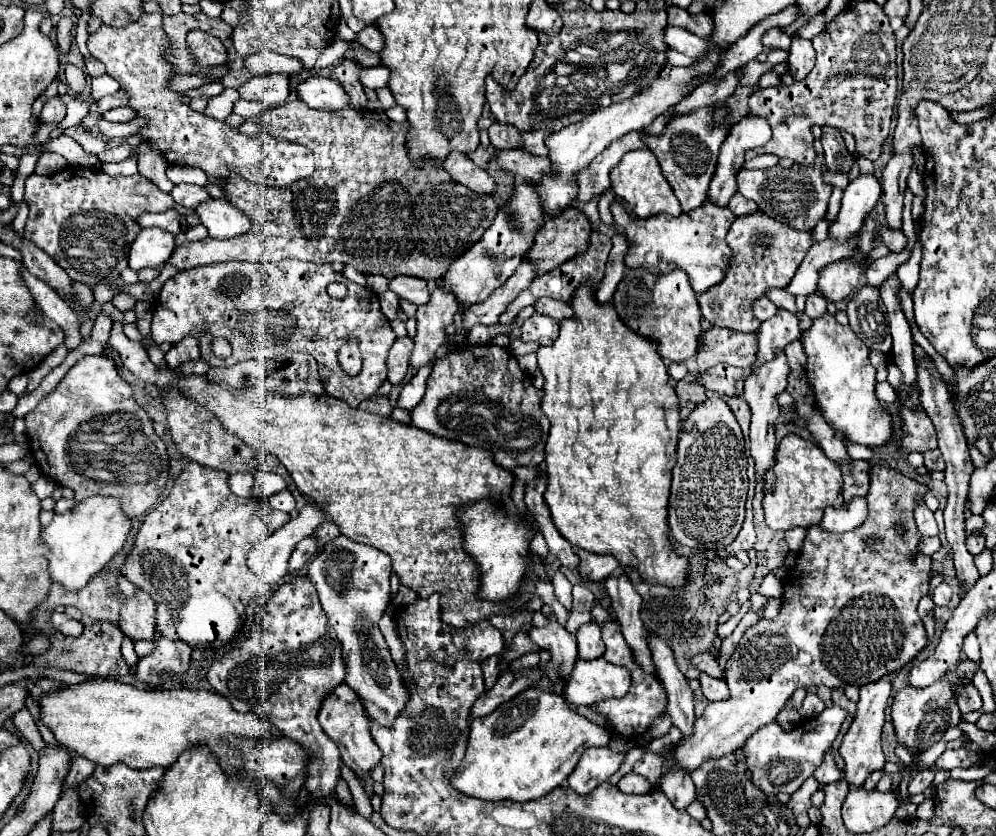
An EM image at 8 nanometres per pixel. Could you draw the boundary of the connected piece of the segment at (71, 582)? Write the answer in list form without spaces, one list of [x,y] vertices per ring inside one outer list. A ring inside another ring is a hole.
[[[89,497],[63,515],[55,515],[53,521],[41,531],[41,541],[51,547],[45,554],[49,561],[49,575],[53,583],[59,583],[67,591],[83,589],[123,547],[131,529],[129,517],[121,511],[115,497]]]

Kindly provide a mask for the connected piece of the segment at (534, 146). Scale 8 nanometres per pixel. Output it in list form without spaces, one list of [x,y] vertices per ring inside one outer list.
[[[545,129],[523,133],[523,149],[533,153],[533,155],[547,157],[547,153],[549,153],[549,149],[545,149],[545,137],[547,135],[549,135],[549,131],[545,131]]]

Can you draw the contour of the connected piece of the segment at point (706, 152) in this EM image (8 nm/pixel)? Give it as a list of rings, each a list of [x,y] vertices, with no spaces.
[[[703,107],[669,121],[669,127],[661,137],[645,139],[647,147],[657,155],[659,165],[669,185],[673,187],[677,199],[681,201],[685,213],[697,209],[707,199],[709,177],[713,177],[713,169],[717,165],[717,153],[725,137],[727,137],[727,129],[713,127],[711,123],[711,107]]]

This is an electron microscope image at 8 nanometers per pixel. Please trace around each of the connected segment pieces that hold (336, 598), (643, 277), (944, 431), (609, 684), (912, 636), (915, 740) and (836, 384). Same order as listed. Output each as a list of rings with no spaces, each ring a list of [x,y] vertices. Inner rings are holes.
[[[345,535],[329,541],[329,545],[323,547],[307,571],[313,585],[317,587],[321,607],[343,645],[347,667],[345,683],[361,697],[367,715],[377,719],[381,725],[391,725],[409,699],[401,675],[391,659],[389,647],[377,627],[381,613],[389,605],[391,573],[391,561],[385,553],[373,549],[371,545],[357,543]]]
[[[645,267],[629,269],[613,295],[615,309],[635,333],[659,341],[659,353],[669,361],[687,361],[695,355],[701,337],[701,311],[697,295],[683,269],[655,275]]]
[[[919,369],[919,375],[917,375],[917,381],[919,381],[919,387],[921,387],[921,405],[923,409],[927,411],[927,415],[931,417],[935,429],[937,429],[937,439],[939,439],[939,451],[943,453],[943,459],[945,459],[945,483],[947,483],[947,489],[949,489],[949,497],[947,497],[947,505],[945,505],[945,535],[947,535],[947,543],[951,547],[951,553],[953,553],[953,561],[955,561],[955,569],[957,569],[957,577],[959,581],[967,583],[967,587],[971,587],[977,577],[979,577],[979,571],[973,563],[973,555],[967,551],[967,545],[965,545],[965,509],[967,509],[967,495],[969,495],[969,479],[975,471],[975,465],[969,457],[969,447],[967,447],[967,439],[965,435],[961,433],[961,423],[959,423],[959,417],[957,413],[953,411],[953,405],[949,401],[949,389],[943,381],[937,381],[929,375],[929,371],[925,369]]]
[[[603,657],[593,661],[579,659],[569,681],[565,681],[571,705],[591,705],[609,697],[623,697],[629,691],[631,675],[625,667],[613,665]]]
[[[873,465],[869,471],[867,521],[863,521],[857,529],[841,533],[839,537],[835,535],[833,539],[827,539],[827,533],[823,533],[817,525],[807,529],[801,559],[791,569],[785,581],[783,607],[777,615],[777,621],[761,619],[757,625],[745,631],[735,653],[725,663],[725,681],[729,685],[731,697],[727,701],[715,701],[707,705],[707,709],[695,723],[693,735],[677,741],[671,747],[669,755],[663,757],[663,773],[671,765],[683,767],[687,773],[693,773],[693,769],[697,769],[701,761],[733,755],[759,727],[775,721],[777,713],[785,707],[787,699],[799,687],[861,687],[865,683],[881,679],[891,671],[901,669],[927,645],[925,627],[921,617],[917,615],[917,603],[923,595],[929,593],[931,557],[917,551],[921,533],[917,533],[913,517],[913,509],[917,507],[917,501],[923,501],[927,489],[927,485],[899,473],[897,469]],[[869,535],[879,539],[875,549],[863,545],[863,539]]]
[[[965,659],[957,665],[955,671],[949,671],[945,677],[941,677],[939,681],[935,681],[933,685],[925,687],[925,689],[911,689],[911,687],[903,687],[897,695],[895,701],[891,705],[891,717],[893,717],[893,725],[895,725],[895,733],[897,733],[897,741],[907,747],[911,753],[913,749],[917,751],[927,751],[931,745],[939,743],[939,735],[943,737],[943,733],[949,727],[955,727],[957,721],[961,719],[959,715],[959,707],[955,701],[955,693],[953,693],[953,685],[957,679],[961,677],[973,677],[975,673],[975,663]]]
[[[825,313],[801,333],[801,345],[807,353],[805,373],[825,421],[833,429],[843,431],[849,441],[867,447],[883,445],[891,437],[891,415],[875,397],[875,367],[869,363],[865,343],[855,337],[849,325],[841,325],[835,315]]]

